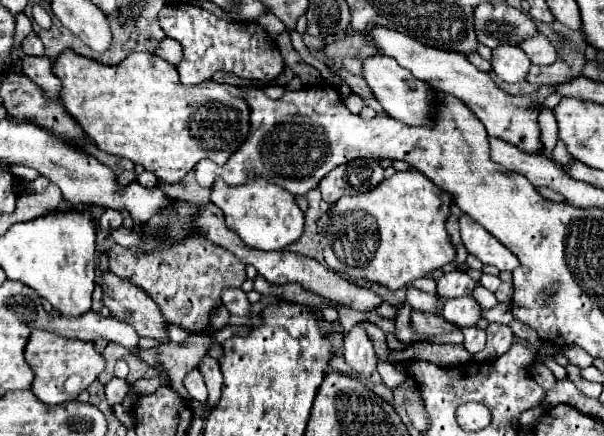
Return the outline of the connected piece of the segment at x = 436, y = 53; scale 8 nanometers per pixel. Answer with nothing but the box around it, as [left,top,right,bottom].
[364,24,542,154]

